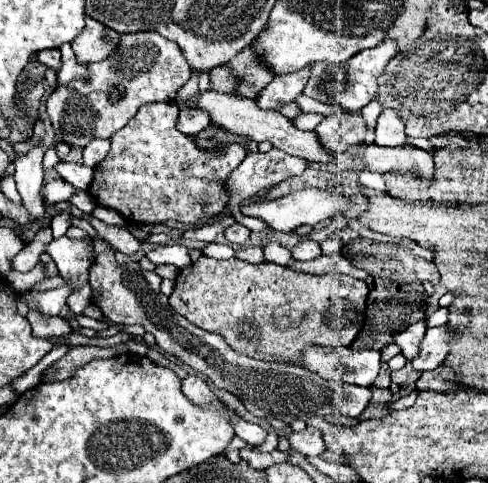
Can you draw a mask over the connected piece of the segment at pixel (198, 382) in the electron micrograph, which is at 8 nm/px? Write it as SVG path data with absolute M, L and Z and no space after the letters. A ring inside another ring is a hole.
M187 375L183 379L183 393L197 405L205 405L209 401L213 401L213 391L209 389L207 381L201 379L199 375Z

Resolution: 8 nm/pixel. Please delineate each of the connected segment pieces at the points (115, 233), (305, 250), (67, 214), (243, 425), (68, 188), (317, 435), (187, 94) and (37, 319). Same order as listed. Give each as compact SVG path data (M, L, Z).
M93 215L91 217L85 217L87 221L91 221L91 225L95 227L95 231L99 233L99 237L103 237L107 243L111 243L117 251L125 253L125 255L133 255L139 247L141 247L141 241L137 241L129 231L125 231L123 227L111 227L111 225L103 225L99 219L95 219Z
M305 239L291 249L291 255L297 261L311 261L311 259L317 259L321 255L321 247L319 247L319 243Z
M63 209L59 215L55 215L53 221L51 221L53 237L61 237L61 235L65 235L65 231L71 227L71 219L73 219L73 213L71 213L69 209Z
M235 419L233 423L235 423L235 435L237 435L237 437L241 437L241 439L247 441L247 443L255 443L255 445L263 443L267 431L265 431L261 425L249 423L249 421L245 421L245 419Z
M51 179L45 183L43 189L43 203L45 205L57 205L63 201L69 201L69 197L73 197L79 189L73 187L71 183L63 181L63 179Z
M307 427L299 433L291 433L289 441L291 441L291 447L303 455L321 455L327 449L323 441L323 433L315 427Z
M193 71L191 79L180 89L179 93L177 94L177 97L175 99L175 102L177 104L182 103L183 101L186 101L189 99L192 95L194 95L196 92L199 91L198 88L198 76L201 71Z
M31 309L29 313L27 313L27 321L31 323L31 327L33 327L33 335L35 337L59 337L59 335L63 335L63 333L69 333L69 323L65 321L65 319L61 319L61 317L49 317L49 315L43 315L43 313L39 313L37 309Z

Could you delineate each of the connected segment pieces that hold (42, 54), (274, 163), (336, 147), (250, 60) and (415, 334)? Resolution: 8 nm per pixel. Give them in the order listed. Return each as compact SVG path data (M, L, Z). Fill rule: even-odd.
M57 49L39 51L39 53L37 53L37 59L39 59L45 67L49 67L49 69L53 69L53 71L59 71L59 67L61 67L61 53L59 53Z
M273 147L269 153L259 153L259 151L257 151L257 153L249 153L249 155L243 159L243 163L231 173L231 177L229 177L229 181L227 181L227 183L229 183L229 191L231 191L231 203L229 203L229 207L231 207L231 211L233 211L233 215L235 215L238 223L246 226L251 231L265 232L266 230L271 230L261 219L244 216L239 207L241 201L257 195L257 193L263 191L263 189L271 189L273 185L277 185L277 183L293 177L293 175L301 175L301 173L305 171L305 167L307 167L307 161L305 161L303 157L287 155L285 151L275 149L275 147Z
M345 111L337 115L327 115L315 131L319 139L323 139L327 147L331 147L331 151L339 153L347 145L363 141L367 135L367 125L359 111Z
M253 45L245 47L227 65L233 69L233 75L241 79L241 95L249 99L255 99L257 93L275 77L275 73L263 63L261 55L257 55Z
M423 321L409 325L405 331L397 333L393 339L401 347L401 353L407 360L412 360L419 355L419 347L423 341L423 333L427 331L427 325Z

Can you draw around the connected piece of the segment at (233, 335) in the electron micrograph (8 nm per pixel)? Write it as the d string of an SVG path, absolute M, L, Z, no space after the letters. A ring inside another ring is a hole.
M203 253L195 263L179 271L175 291L169 297L169 305L189 323L221 335L227 341L227 345L231 345L237 353L273 361L295 359L307 343L331 343L331 347L351 345L365 319L367 293L369 289L365 281L343 273L307 275L291 271L289 267L281 267L277 263L263 261L259 265L253 265L237 257L217 261Z

